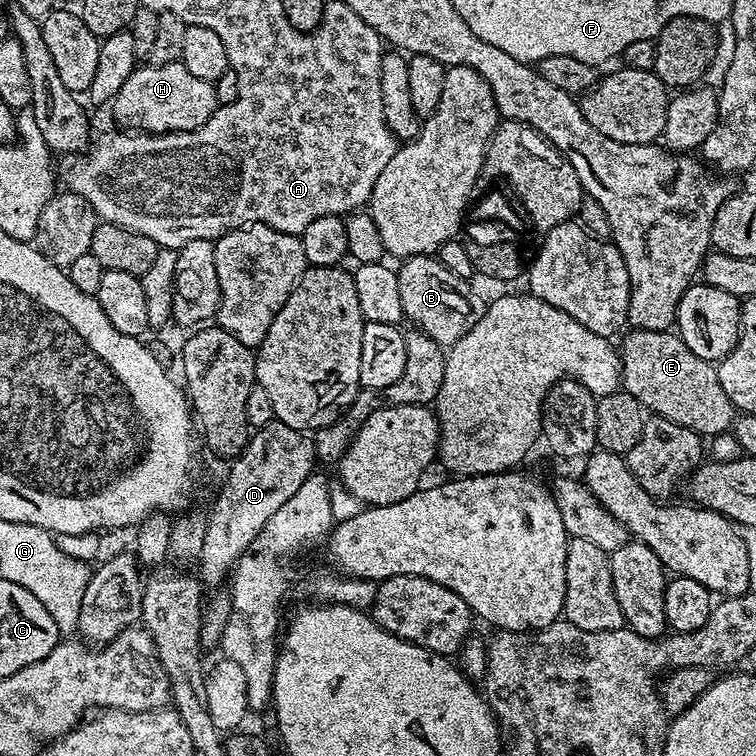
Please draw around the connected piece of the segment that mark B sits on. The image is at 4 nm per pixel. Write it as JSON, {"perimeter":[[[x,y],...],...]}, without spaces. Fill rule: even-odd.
{"perimeter":[[[435,255],[410,256],[397,267],[398,290],[401,291],[402,310],[405,317],[413,320],[419,331],[425,332],[441,346],[451,346],[466,334],[482,318],[486,303],[475,297],[469,281],[458,278],[442,266]]]}

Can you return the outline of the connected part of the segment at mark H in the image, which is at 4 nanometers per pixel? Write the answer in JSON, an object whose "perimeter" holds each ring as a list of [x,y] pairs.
{"perimeter":[[[184,64],[137,66],[118,90],[110,105],[119,127],[137,132],[189,132],[202,126],[216,113],[216,85],[194,78]]]}

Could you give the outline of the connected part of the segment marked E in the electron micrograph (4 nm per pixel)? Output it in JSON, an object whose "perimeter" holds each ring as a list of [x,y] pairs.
{"perimeter":[[[631,329],[620,342],[621,385],[647,411],[666,418],[684,429],[694,430],[702,438],[729,431],[736,411],[718,382],[715,365],[694,354],[673,331]]]}

